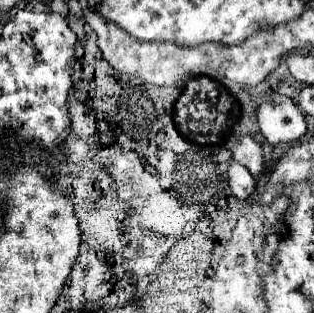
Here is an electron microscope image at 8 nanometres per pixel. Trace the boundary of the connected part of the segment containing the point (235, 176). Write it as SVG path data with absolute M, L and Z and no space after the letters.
M231 161L231 167L229 167L227 175L229 175L229 187L231 187L233 195L237 199L243 199L243 201L249 199L251 193L255 191L255 177L249 173L249 169Z

